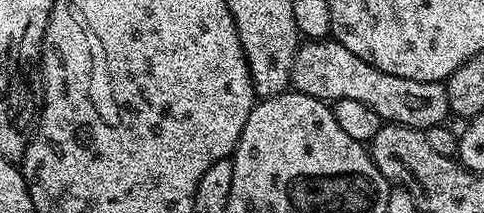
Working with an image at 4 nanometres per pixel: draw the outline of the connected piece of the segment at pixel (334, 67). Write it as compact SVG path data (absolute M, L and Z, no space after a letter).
M336 40L303 41L294 57L290 86L297 93L321 98L327 104L341 98L360 100L360 104L368 104L368 108L372 108L372 112L376 112L383 123L407 126L423 132L433 126L443 125L451 117L448 92L443 83L404 80L404 76L380 72L380 68L372 68L372 64L348 52L348 48Z

